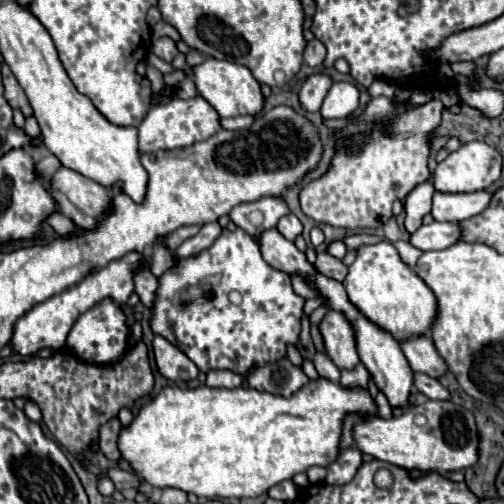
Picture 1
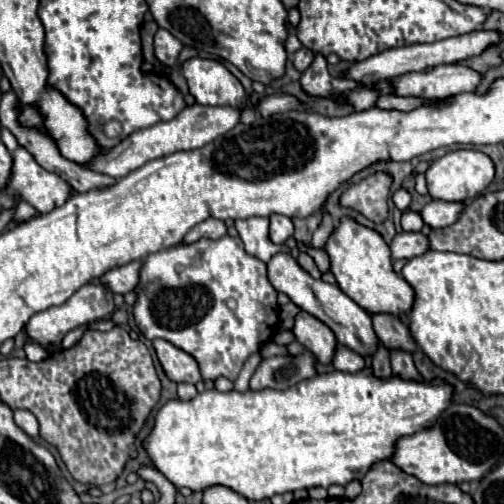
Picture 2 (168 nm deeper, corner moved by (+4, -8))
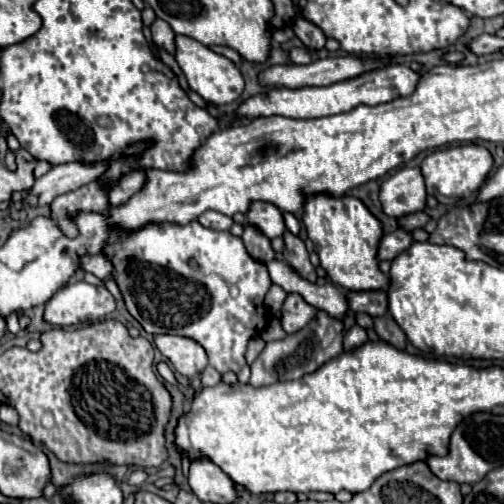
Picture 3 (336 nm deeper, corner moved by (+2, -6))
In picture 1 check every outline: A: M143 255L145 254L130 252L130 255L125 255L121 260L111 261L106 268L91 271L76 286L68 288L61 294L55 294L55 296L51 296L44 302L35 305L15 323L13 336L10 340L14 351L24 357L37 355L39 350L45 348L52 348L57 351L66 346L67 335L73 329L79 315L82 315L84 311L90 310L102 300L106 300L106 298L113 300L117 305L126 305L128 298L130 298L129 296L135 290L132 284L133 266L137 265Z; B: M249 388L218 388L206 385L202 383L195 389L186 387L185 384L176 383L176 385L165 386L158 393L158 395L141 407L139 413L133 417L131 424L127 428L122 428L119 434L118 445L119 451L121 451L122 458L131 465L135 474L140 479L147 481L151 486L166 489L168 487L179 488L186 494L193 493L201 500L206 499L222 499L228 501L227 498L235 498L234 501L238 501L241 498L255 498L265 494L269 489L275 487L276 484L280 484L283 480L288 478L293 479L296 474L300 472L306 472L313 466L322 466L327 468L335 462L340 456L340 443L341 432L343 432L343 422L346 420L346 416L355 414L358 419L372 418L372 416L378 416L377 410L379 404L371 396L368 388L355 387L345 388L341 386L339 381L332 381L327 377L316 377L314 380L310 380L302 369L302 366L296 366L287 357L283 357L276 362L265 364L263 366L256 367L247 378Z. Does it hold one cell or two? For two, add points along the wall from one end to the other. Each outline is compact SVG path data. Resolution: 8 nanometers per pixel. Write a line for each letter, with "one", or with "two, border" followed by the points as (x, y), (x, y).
A: one
B: two, border (309, 378), (298, 389), (287, 396), (250, 387)

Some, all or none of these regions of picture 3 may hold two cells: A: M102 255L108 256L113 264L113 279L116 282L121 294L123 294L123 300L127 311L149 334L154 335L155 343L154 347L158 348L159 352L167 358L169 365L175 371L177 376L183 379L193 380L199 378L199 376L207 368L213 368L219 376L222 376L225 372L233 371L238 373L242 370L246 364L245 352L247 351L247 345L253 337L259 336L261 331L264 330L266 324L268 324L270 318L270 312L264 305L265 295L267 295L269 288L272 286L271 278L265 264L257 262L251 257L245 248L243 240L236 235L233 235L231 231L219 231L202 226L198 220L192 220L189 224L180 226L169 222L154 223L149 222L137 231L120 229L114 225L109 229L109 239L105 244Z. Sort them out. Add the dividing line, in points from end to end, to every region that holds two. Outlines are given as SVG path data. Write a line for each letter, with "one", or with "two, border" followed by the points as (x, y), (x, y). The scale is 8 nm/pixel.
A: two, border (154, 335), (170, 333), (191, 337), (204, 349), (209, 367)

